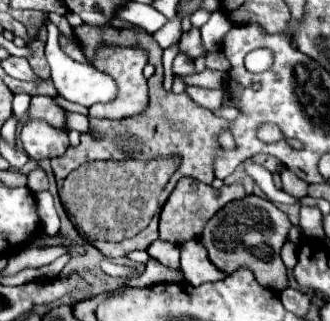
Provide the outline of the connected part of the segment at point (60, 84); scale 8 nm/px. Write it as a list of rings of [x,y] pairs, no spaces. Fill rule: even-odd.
[[[48,19],[45,23],[46,29],[48,29],[48,41],[46,41],[46,49],[44,49],[44,55],[48,59],[48,65],[52,69],[52,81],[54,81],[54,87],[58,91],[60,97],[72,101],[72,103],[80,103],[84,107],[90,107],[94,103],[110,103],[118,97],[118,85],[116,81],[106,75],[104,71],[96,71],[94,65],[88,65],[88,63],[78,63],[78,61],[72,61],[66,53],[62,53],[60,45],[58,45],[58,27]]]

